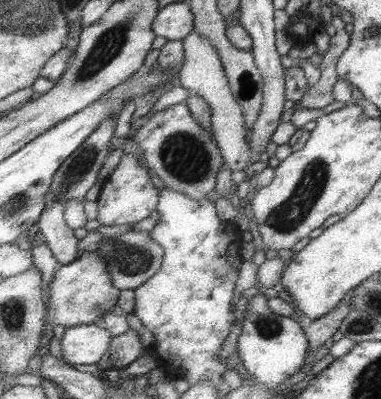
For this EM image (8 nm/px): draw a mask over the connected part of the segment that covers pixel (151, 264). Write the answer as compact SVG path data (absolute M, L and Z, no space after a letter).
M134 230L122 234L117 232L114 238L107 236L90 252L98 252L106 258L106 262L110 264L112 284L118 290L136 290L142 287L142 284L150 281L162 269L162 257L164 257L164 248L157 244L150 233Z

